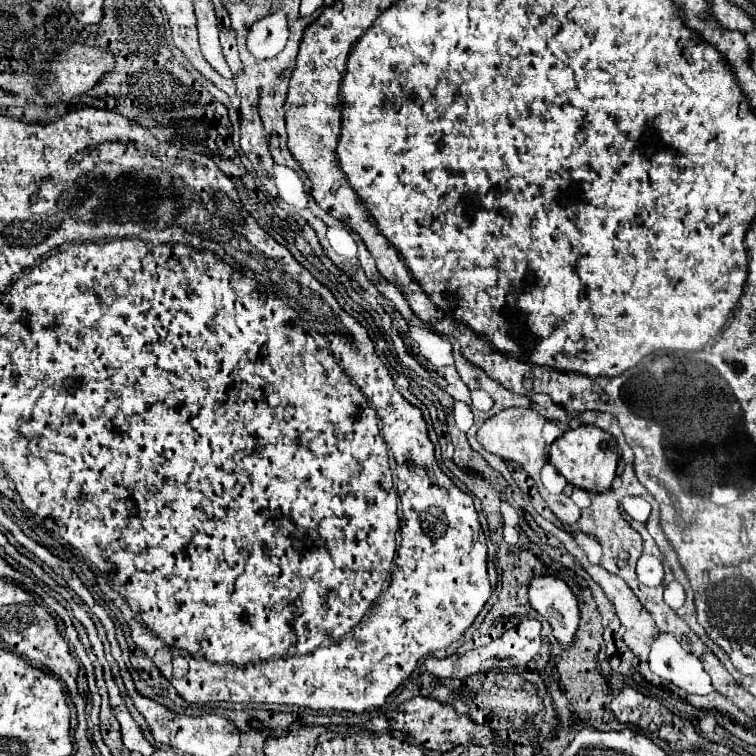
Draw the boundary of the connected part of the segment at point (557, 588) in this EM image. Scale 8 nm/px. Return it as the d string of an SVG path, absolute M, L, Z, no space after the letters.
M532 576L528 598L530 606L550 622L562 648L568 648L580 620L576 596L568 584L554 576Z

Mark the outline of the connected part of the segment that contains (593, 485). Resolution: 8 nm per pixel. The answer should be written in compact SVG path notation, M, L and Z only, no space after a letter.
M578 426L568 432L564 432L554 444L550 446L548 462L568 480L568 484L582 488L590 494L600 494L610 488L614 476L616 476L616 440L608 432L596 428L596 426Z

